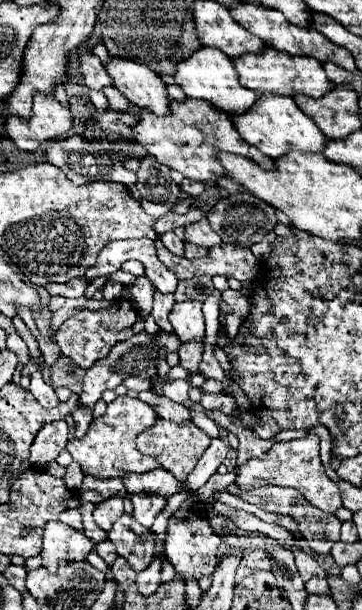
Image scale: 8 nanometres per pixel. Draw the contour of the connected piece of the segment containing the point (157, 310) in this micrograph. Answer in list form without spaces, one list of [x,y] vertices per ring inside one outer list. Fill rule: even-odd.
[[[155,293],[155,303],[153,303],[151,315],[153,315],[155,323],[157,323],[163,331],[167,331],[167,333],[173,333],[173,327],[171,327],[171,323],[169,323],[169,313],[171,313],[171,307],[173,307],[173,305],[175,305],[173,295],[165,297],[163,293]]]

